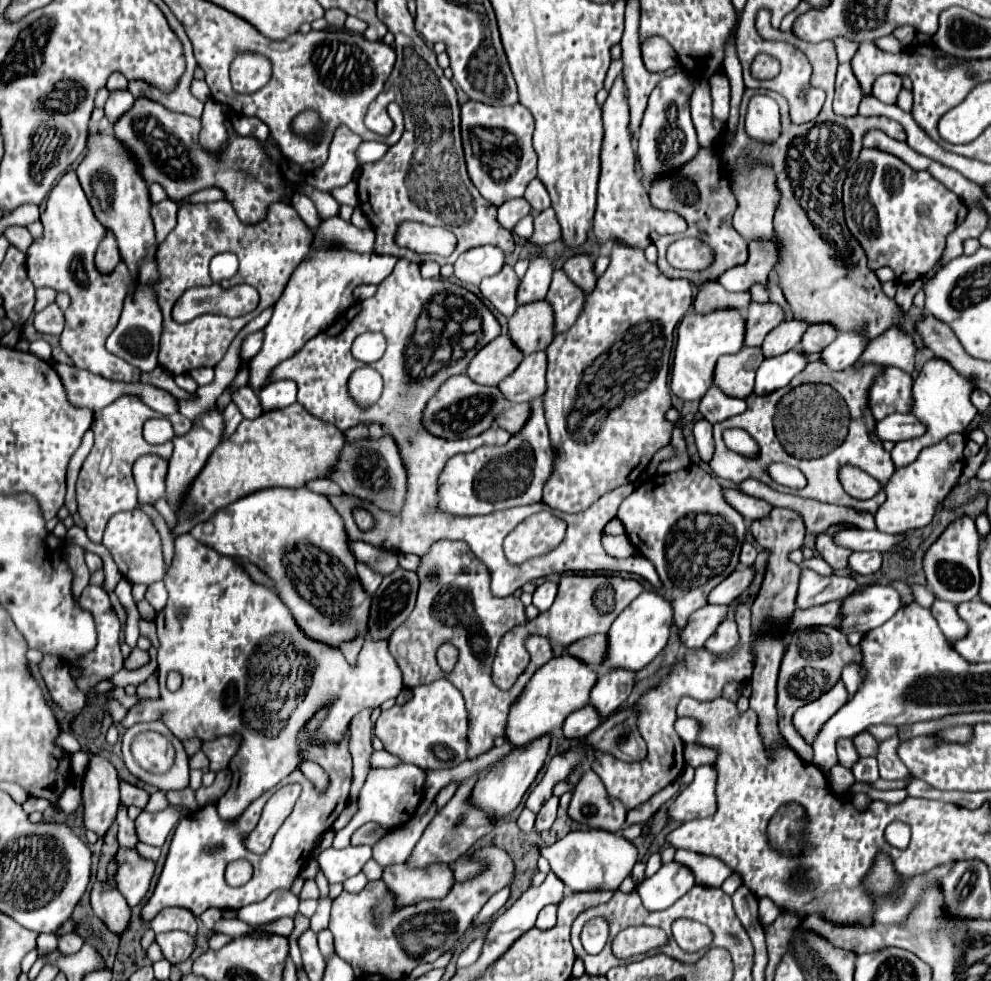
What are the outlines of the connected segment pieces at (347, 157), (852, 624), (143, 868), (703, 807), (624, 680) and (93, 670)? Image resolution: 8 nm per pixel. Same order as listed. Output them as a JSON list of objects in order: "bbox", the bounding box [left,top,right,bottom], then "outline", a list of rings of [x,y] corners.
[{"bbox":[307,127,363,191],"outline":[[[337,127],[329,143],[327,163],[319,167],[307,181],[319,191],[331,191],[333,187],[347,185],[353,179],[355,171],[361,167],[357,159],[361,141],[363,139],[347,127]]]},{"bbox":[841,585,903,633],"outline":[[[873,585],[873,587],[869,587],[869,589],[865,589],[861,595],[851,595],[851,597],[847,597],[845,599],[845,603],[843,603],[843,607],[841,607],[841,613],[845,615],[845,619],[843,619],[843,629],[845,631],[863,631],[863,633],[867,633],[867,631],[871,631],[871,629],[875,629],[875,627],[879,627],[879,625],[883,625],[897,609],[901,609],[903,607],[903,603],[901,603],[901,595],[893,589],[893,587],[887,587],[887,585]]]},{"bbox":[117,849,153,907],"outline":[[[119,849],[117,851],[119,869],[117,869],[117,889],[127,899],[129,907],[137,907],[149,891],[153,879],[153,863],[139,857],[139,853]]]},{"bbox":[667,765,717,823],"outline":[[[699,765],[695,779],[687,785],[667,809],[667,823],[685,823],[713,815],[717,809],[715,799],[715,769],[711,765]]]},{"bbox":[589,671,635,717],"outline":[[[609,671],[599,677],[597,685],[591,691],[589,703],[593,703],[593,707],[603,717],[607,717],[627,701],[633,685],[635,671]]]},{"bbox":[71,585,123,691],"outline":[[[87,585],[79,597],[79,603],[83,609],[91,611],[93,613],[93,619],[95,619],[95,625],[97,625],[97,649],[93,653],[87,653],[81,661],[77,663],[71,663],[75,667],[81,667],[83,669],[83,677],[77,679],[77,687],[81,691],[89,691],[93,689],[99,681],[103,679],[109,679],[115,671],[119,671],[123,667],[123,659],[121,659],[121,651],[119,651],[119,621],[117,621],[117,613],[107,597],[107,591],[101,589],[101,587],[95,587],[95,585]]]}]

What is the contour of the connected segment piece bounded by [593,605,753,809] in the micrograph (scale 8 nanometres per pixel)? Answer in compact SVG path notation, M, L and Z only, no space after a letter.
M739 605L735 611L735 619L739 625L739 635L741 641L735 647L733 653L725 657L717 657L709 651L697 651L687 655L685 661L677 661L673 671L663 679L663 683L655 689L649 689L641 699L637 701L639 705L639 731L647 743L647 757L643 761L633 761L625 763L615 759L613 755L597 753L593 761L593 771L599 775L603 781L605 789L609 791L611 797L619 799L625 809L633 809L639 803L647 801L651 795L655 795L659 789L665 785L673 783L681 771L683 771L683 741L677 737L673 723L677 719L677 703L681 697L697 697L701 701L711 701L715 697L721 697L723 685L727 681L745 681L753 673L753 651L751 651L751 641L753 641L753 631L751 631L751 611L747 605Z

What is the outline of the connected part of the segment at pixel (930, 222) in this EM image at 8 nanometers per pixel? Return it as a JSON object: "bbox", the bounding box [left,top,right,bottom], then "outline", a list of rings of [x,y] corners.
{"bbox":[843,149,965,283],"outline":[[[879,149],[861,151],[857,163],[847,173],[843,185],[843,203],[847,227],[863,245],[869,259],[869,267],[873,271],[879,267],[889,267],[895,271],[895,277],[901,283],[913,283],[937,267],[945,251],[945,237],[957,227],[957,223],[965,215],[965,205],[961,203],[961,199],[943,183],[933,179],[927,171],[913,171],[895,155],[889,155]]]}

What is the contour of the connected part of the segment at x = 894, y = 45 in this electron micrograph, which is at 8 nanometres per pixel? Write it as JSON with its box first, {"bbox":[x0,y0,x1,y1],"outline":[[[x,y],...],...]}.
{"bbox":[875,35,903,53],"outline":[[[893,35],[877,39],[877,41],[875,41],[875,45],[877,45],[879,49],[883,49],[883,51],[889,51],[889,53],[899,53],[899,51],[901,51],[901,47],[903,47],[903,45],[893,37]]]}

